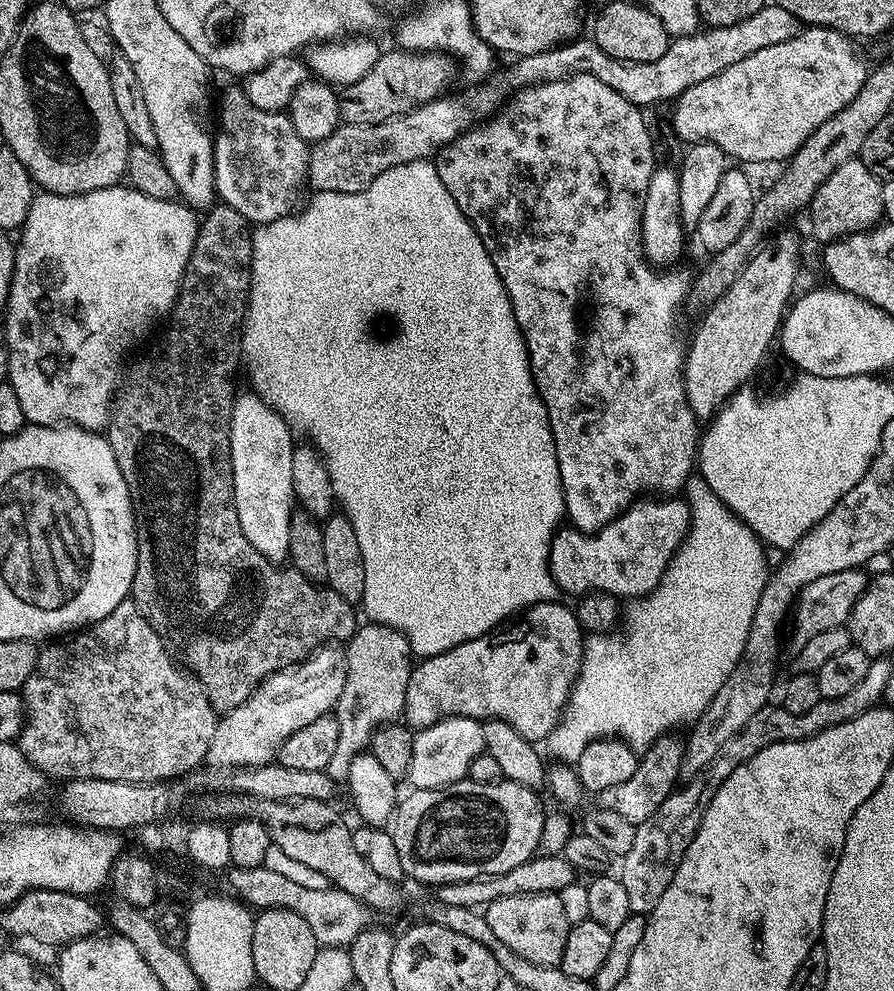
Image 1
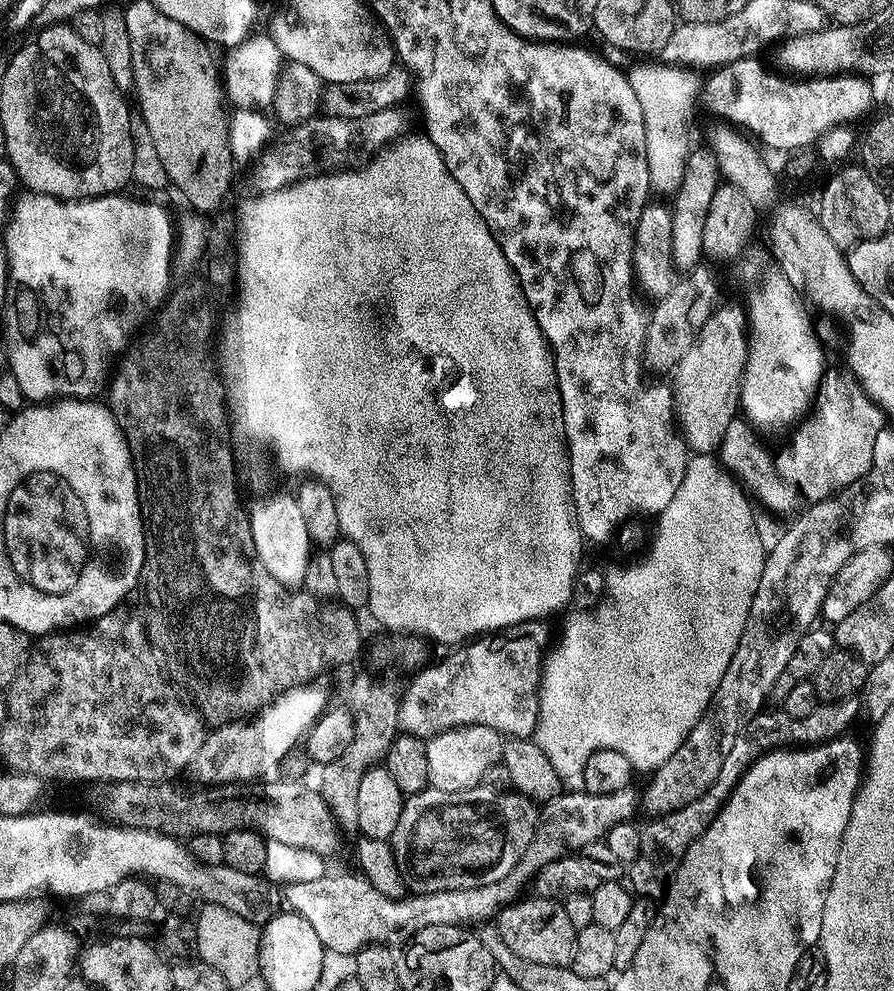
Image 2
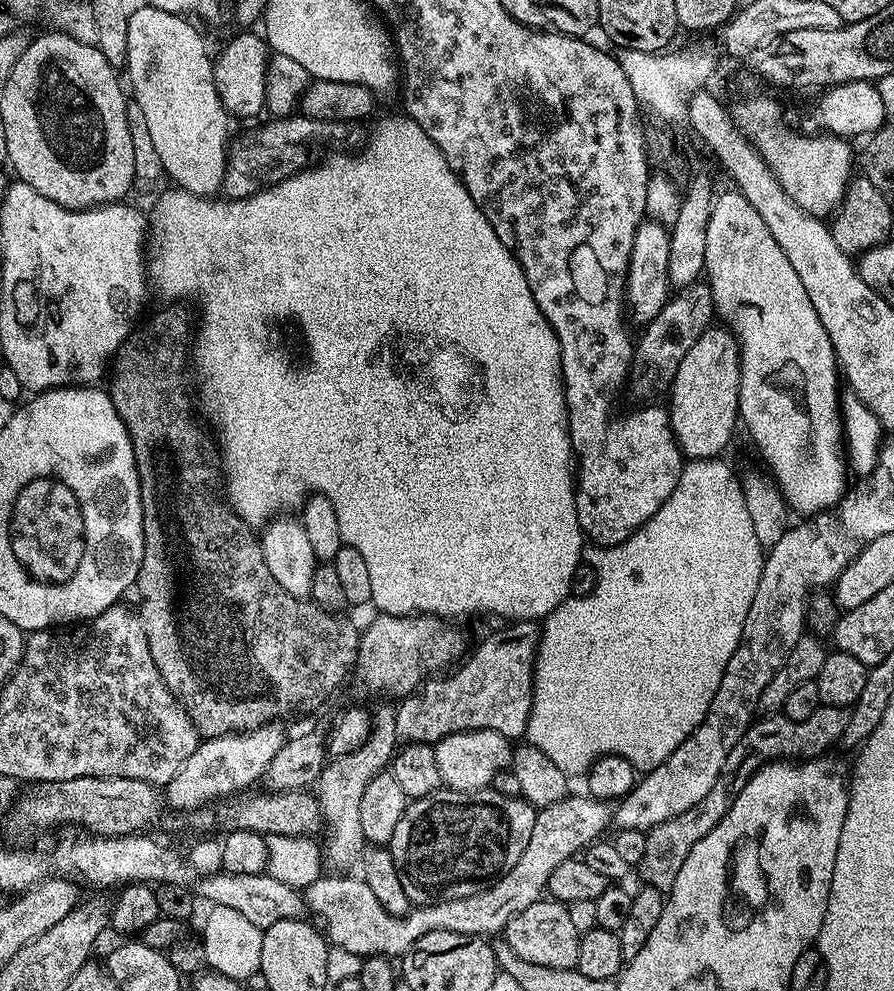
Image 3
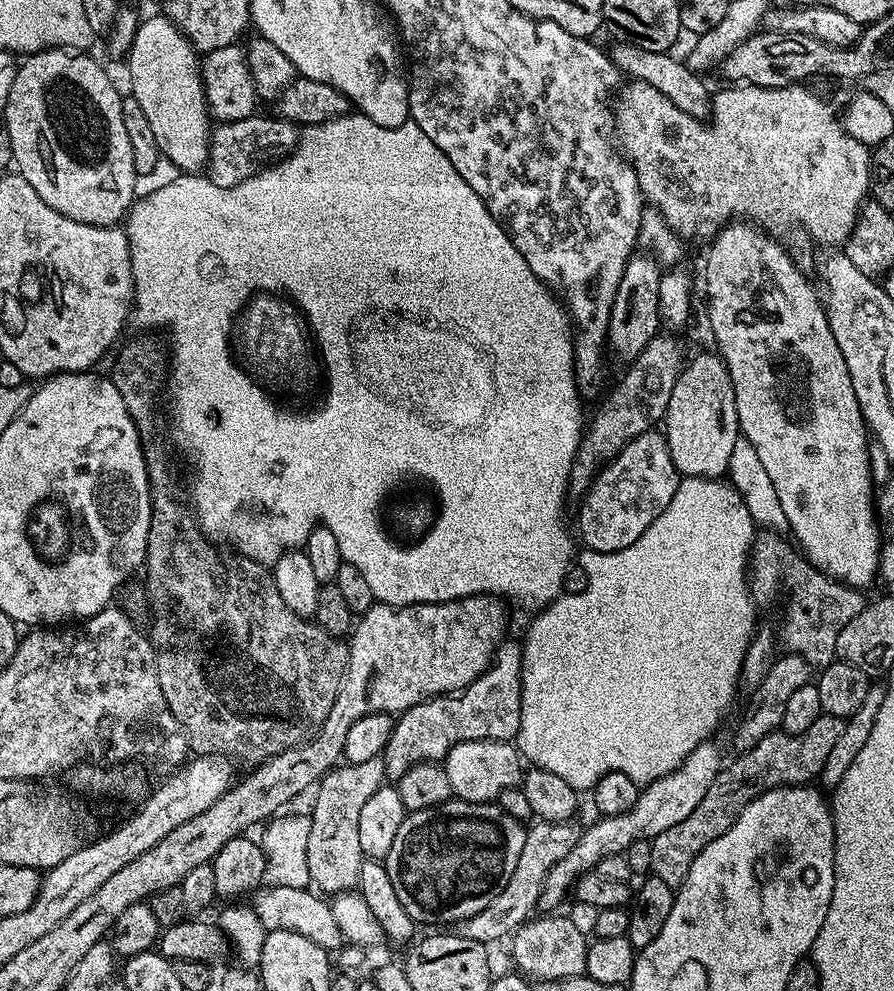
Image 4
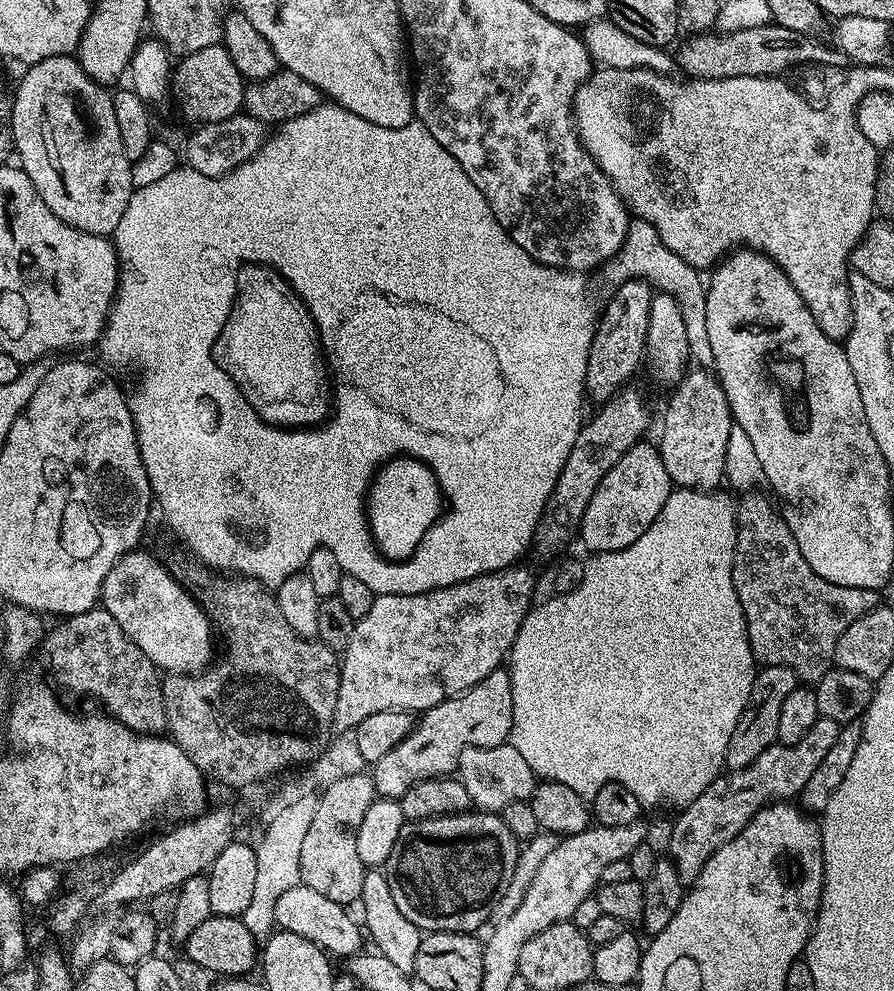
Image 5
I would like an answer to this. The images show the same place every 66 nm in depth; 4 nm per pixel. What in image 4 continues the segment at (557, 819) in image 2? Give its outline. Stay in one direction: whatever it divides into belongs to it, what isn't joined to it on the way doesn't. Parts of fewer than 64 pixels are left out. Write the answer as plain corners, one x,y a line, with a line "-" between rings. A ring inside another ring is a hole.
541,820
528,828
526,843
522,845
522,855
514,865
514,874
510,874
510,882
496,895
494,902
490,902
490,924
493,929
500,928
504,938
511,937
512,933
533,915
532,910
537,909
540,894
544,889
546,878
555,864
570,852
578,842
581,834
575,823
566,820

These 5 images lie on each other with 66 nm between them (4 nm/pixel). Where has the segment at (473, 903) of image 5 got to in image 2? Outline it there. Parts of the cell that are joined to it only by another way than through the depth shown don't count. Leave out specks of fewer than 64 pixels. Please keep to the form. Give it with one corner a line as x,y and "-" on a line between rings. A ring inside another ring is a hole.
487,786
459,788
458,790
438,790
434,787
413,792
404,801
402,818
390,841
398,870
405,885
413,893
457,892
463,888
473,888
483,884
500,884
507,881
510,870
522,858
530,838
534,838
538,804
520,795
515,790
501,790

